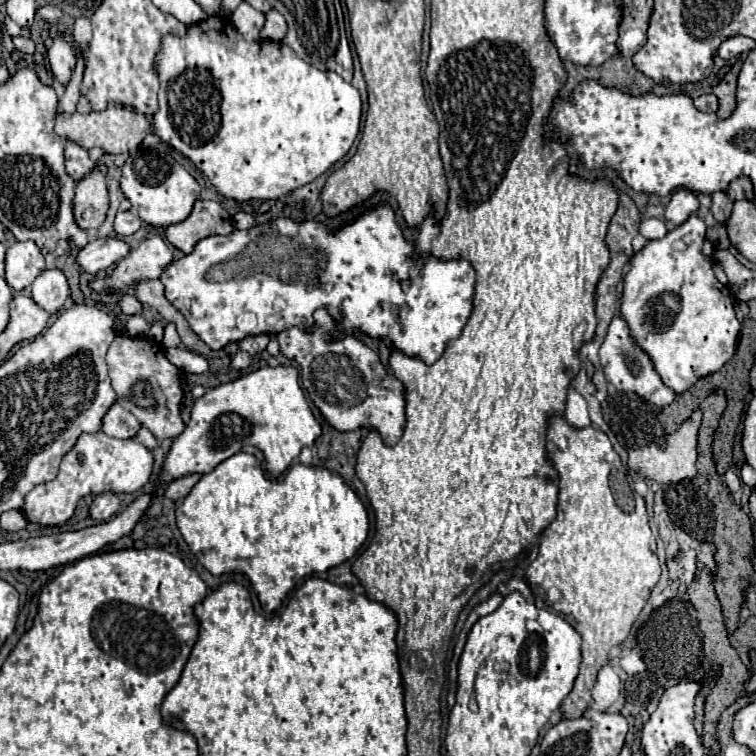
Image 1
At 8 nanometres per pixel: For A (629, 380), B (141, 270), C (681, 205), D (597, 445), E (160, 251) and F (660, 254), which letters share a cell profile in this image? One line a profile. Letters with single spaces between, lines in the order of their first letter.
A
B E
C
D
F

